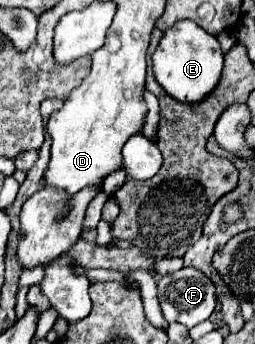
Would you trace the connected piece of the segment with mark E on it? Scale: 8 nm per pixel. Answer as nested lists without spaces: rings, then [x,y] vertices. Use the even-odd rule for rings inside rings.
[[[179,21],[165,31],[153,53],[153,73],[157,83],[173,99],[193,105],[203,101],[219,83],[223,71],[223,53],[217,37],[207,33],[195,21]]]

